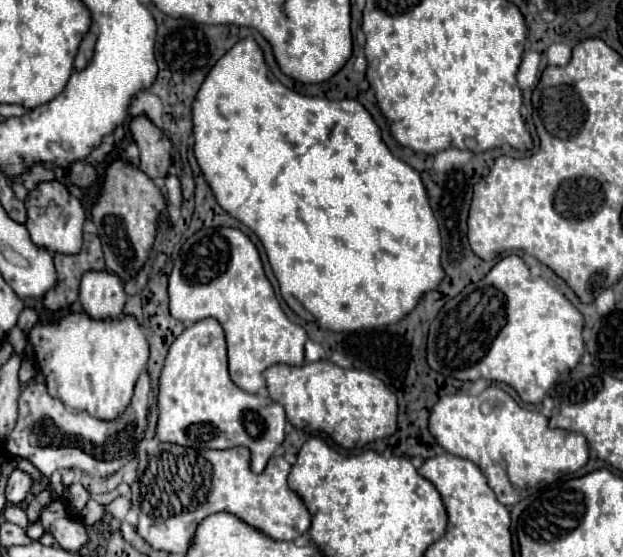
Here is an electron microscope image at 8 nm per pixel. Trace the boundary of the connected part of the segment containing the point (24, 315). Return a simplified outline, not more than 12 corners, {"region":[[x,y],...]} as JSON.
{"region":[[25,307],[17,326],[28,332],[39,316],[33,308]]}

